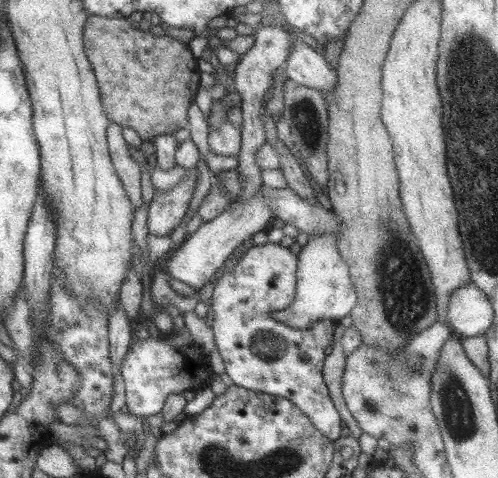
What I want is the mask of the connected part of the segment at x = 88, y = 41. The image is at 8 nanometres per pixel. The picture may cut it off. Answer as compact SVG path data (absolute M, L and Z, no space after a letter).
M90 15L84 26L84 46L112 122L133 128L144 141L188 128L187 112L201 89L202 73L188 43L132 28L129 18Z

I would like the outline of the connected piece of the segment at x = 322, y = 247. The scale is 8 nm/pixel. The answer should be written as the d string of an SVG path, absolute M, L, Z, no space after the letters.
M309 236L308 244L301 248L298 258L296 294L292 304L284 310L274 310L270 317L292 328L308 330L315 322L328 319L339 322L344 316L350 315L358 300L357 292L349 273L349 266L340 254L334 238L332 236Z

